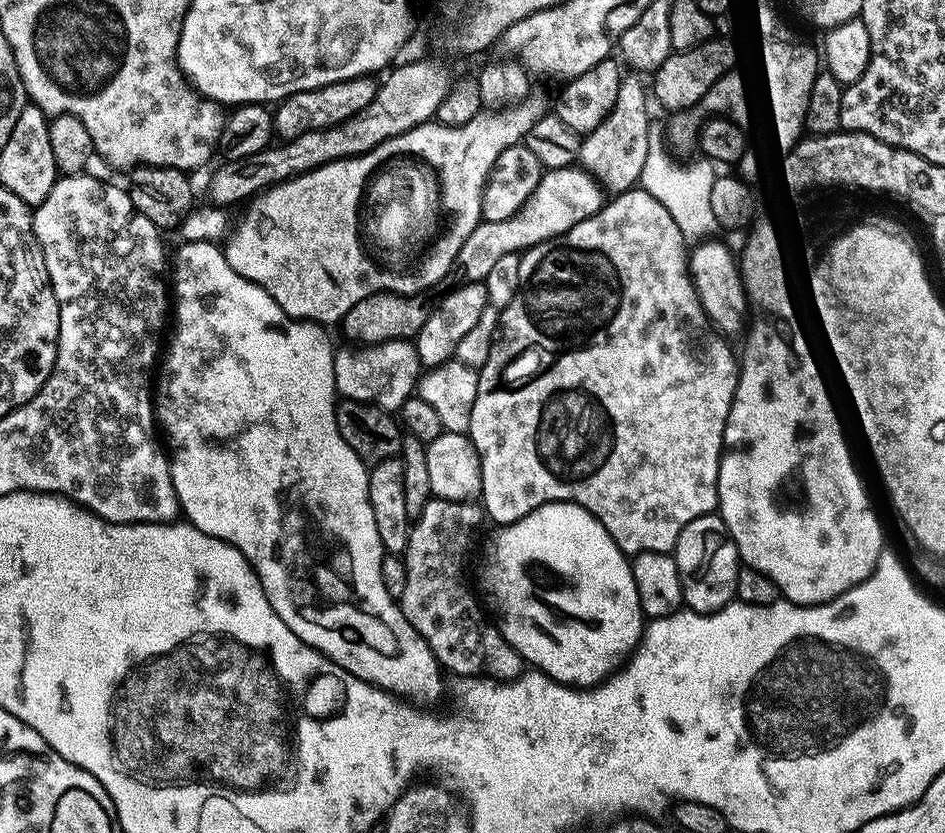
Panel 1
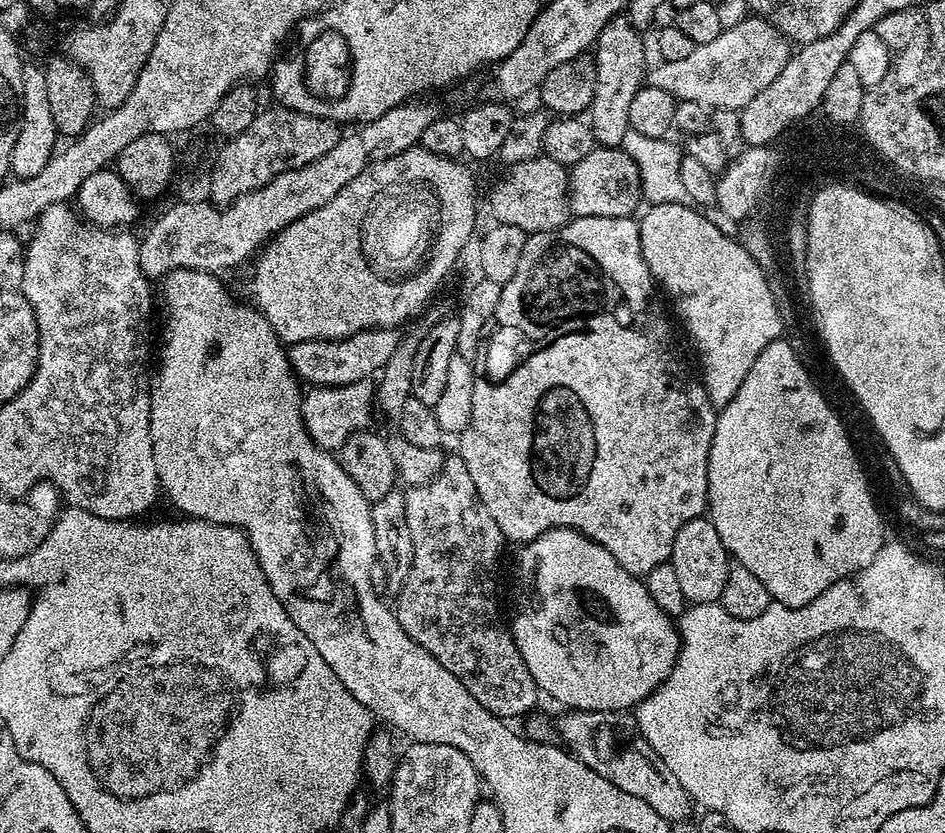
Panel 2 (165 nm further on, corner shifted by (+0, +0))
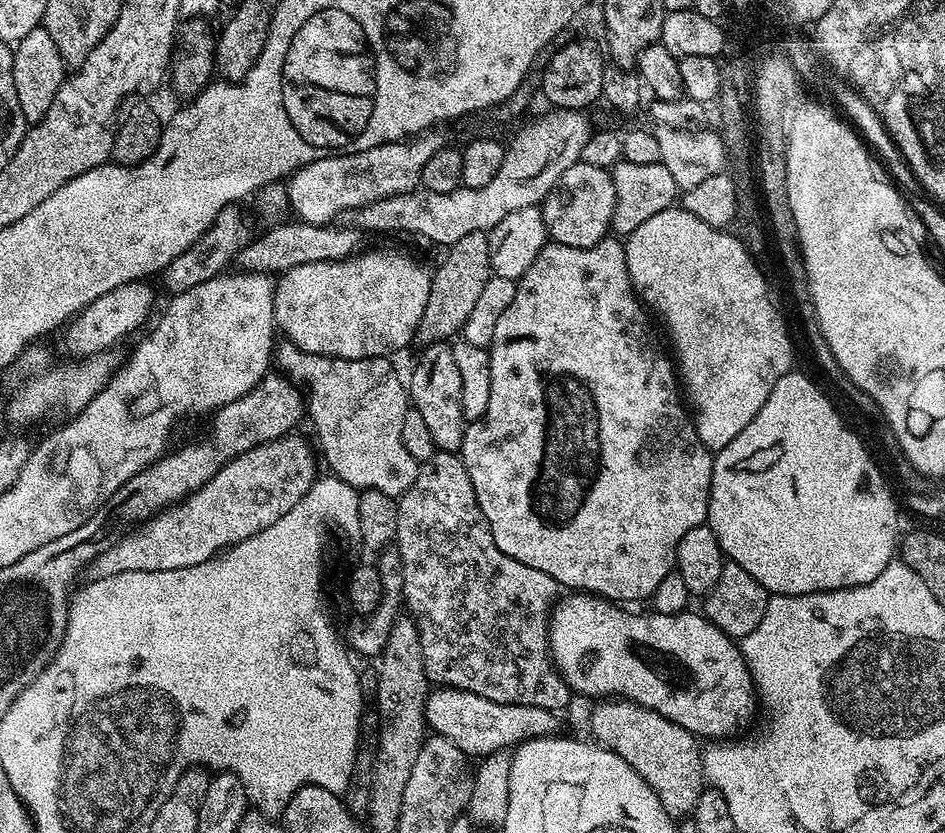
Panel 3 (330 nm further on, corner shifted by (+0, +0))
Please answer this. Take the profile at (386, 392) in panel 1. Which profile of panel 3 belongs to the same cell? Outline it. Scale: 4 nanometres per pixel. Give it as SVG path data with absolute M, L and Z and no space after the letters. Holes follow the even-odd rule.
M296 434L271 440L269 444L259 444L256 448L243 452L235 460L222 465L218 474L214 474L214 478L206 482L206 486L202 486L196 492L191 492L178 503L162 509L150 519L137 523L131 530L125 531L128 533L124 537L121 535L113 539L108 549L100 552L88 564L87 579L93 581L127 572L182 570L190 566L198 566L205 564L213 556L223 552L225 548L231 548L233 544L242 542L246 538L257 536L262 530L266 530L266 526L278 522L278 518L290 514L290 510L294 510L294 506L302 502L302 498L318 478L317 457L314 452L313 456L311 450L308 449L307 442L299 440Z

